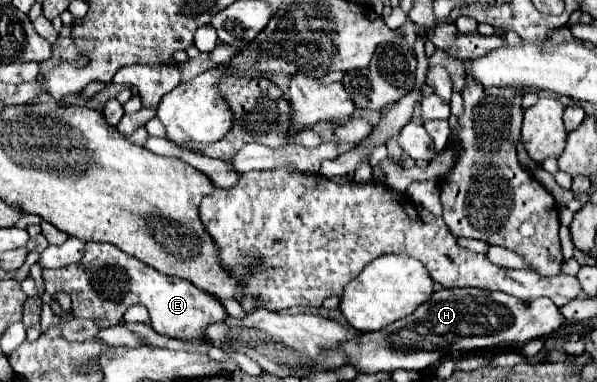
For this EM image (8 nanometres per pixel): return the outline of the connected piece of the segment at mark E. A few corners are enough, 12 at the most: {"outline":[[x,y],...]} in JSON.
{"outline":[[108,243],[42,272],[72,315],[122,321],[144,305],[156,333],[204,337],[226,317],[190,281]]}

